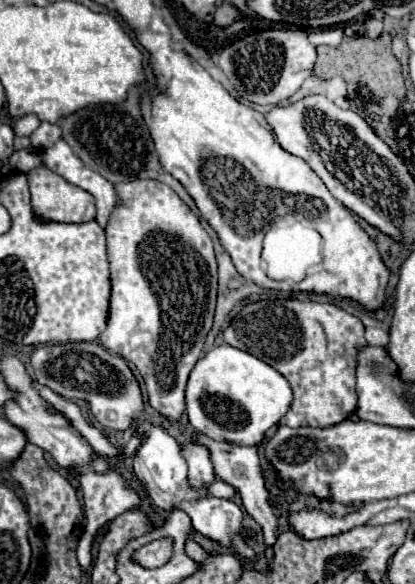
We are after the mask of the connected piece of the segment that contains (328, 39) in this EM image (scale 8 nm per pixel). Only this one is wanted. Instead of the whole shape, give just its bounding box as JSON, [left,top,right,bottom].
[309,27,344,46]

